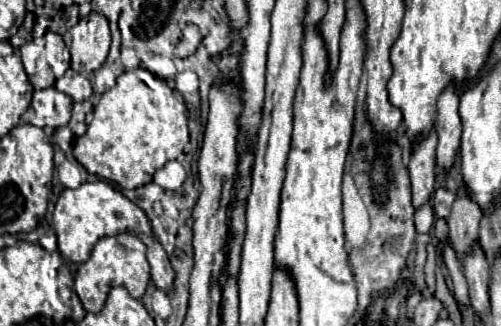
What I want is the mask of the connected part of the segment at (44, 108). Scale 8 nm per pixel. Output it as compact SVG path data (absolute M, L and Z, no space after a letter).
M54 86L36 90L32 95L30 108L22 114L22 122L38 128L66 126L70 120L68 106L72 112L72 100L66 94L58 92Z

